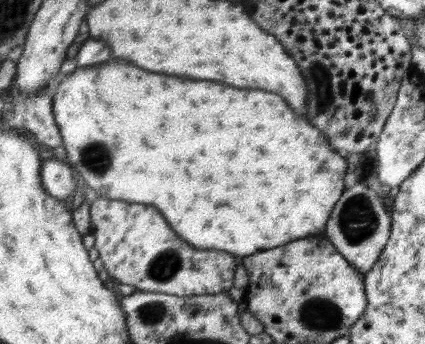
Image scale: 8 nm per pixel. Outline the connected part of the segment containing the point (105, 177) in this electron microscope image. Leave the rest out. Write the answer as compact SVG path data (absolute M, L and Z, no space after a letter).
M112 60L98 68L77 67L74 73L67 77L64 75L64 79L57 86L52 106L63 140L60 154L66 156L69 164L78 171L90 190L96 192L98 197L106 197L110 200L154 204L154 207L168 220L168 224L178 232L178 236L197 249L226 250L235 256L246 257L258 251L284 246L294 240L318 236L324 233L328 216L344 192L344 176L347 174L345 154L335 151L319 128L310 124L305 116L290 110L288 104L278 94L272 92L248 90L248 88L240 90L208 80L186 80L176 76L164 76L130 66L122 60Z

